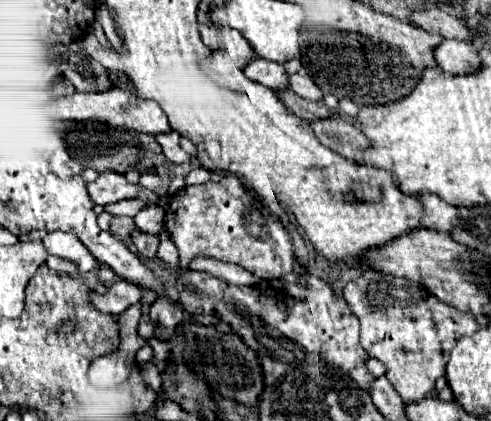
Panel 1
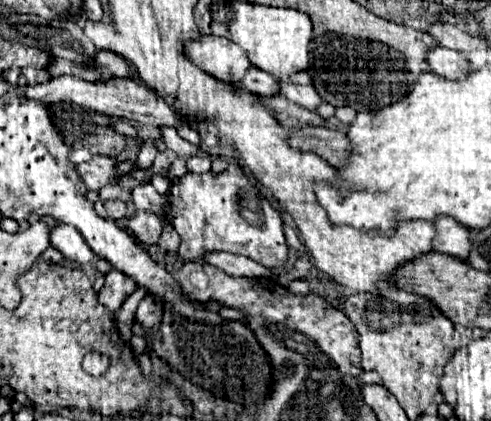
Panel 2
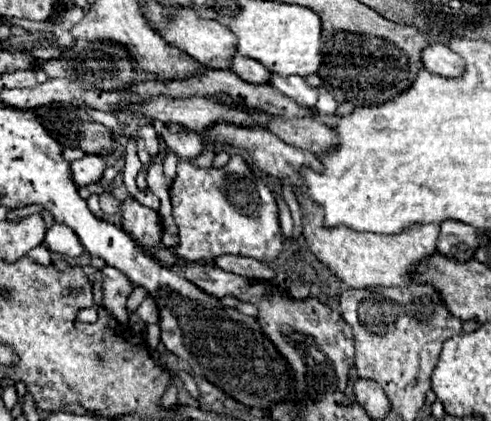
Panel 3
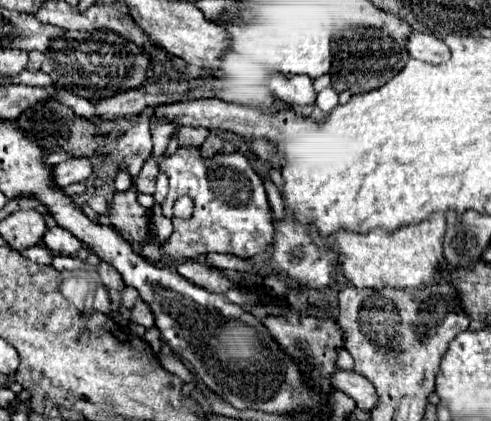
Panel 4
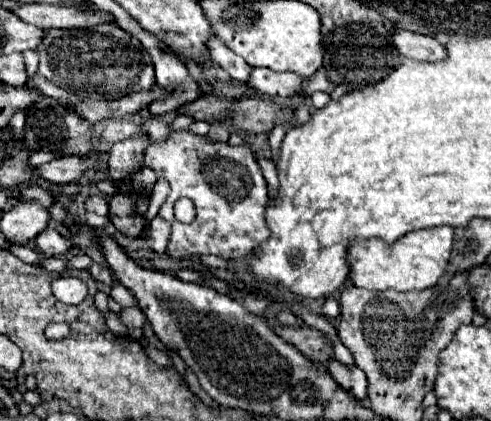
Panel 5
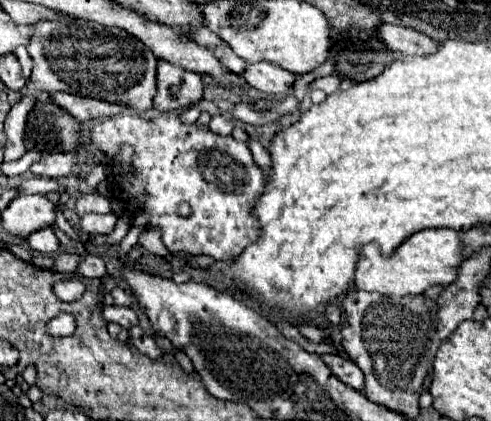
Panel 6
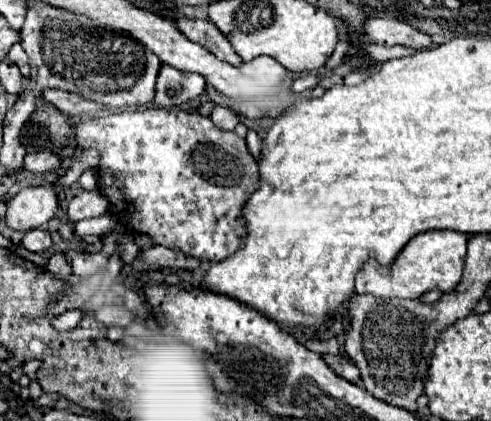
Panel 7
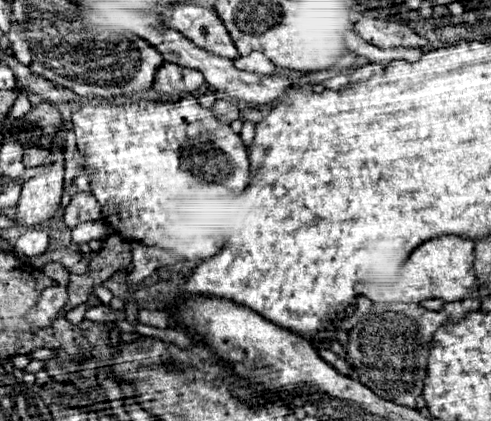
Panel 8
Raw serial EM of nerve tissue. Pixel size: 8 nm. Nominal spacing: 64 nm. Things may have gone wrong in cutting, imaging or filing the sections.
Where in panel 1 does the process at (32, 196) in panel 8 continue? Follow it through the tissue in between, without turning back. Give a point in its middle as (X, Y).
(11, 266)

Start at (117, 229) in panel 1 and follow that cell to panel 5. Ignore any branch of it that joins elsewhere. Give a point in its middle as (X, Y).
(98, 204)

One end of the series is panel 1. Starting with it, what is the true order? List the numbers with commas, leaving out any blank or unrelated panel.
1, 2, 3, 4, 5, 6, 7, 8

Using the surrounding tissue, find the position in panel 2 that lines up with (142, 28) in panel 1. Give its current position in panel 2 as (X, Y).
(141, 19)

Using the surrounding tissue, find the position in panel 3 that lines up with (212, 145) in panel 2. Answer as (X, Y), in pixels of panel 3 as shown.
(211, 142)

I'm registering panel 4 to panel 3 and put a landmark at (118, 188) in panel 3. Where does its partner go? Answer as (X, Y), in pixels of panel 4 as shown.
(112, 189)

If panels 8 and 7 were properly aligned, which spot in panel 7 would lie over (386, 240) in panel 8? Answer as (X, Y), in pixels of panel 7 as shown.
(385, 238)

